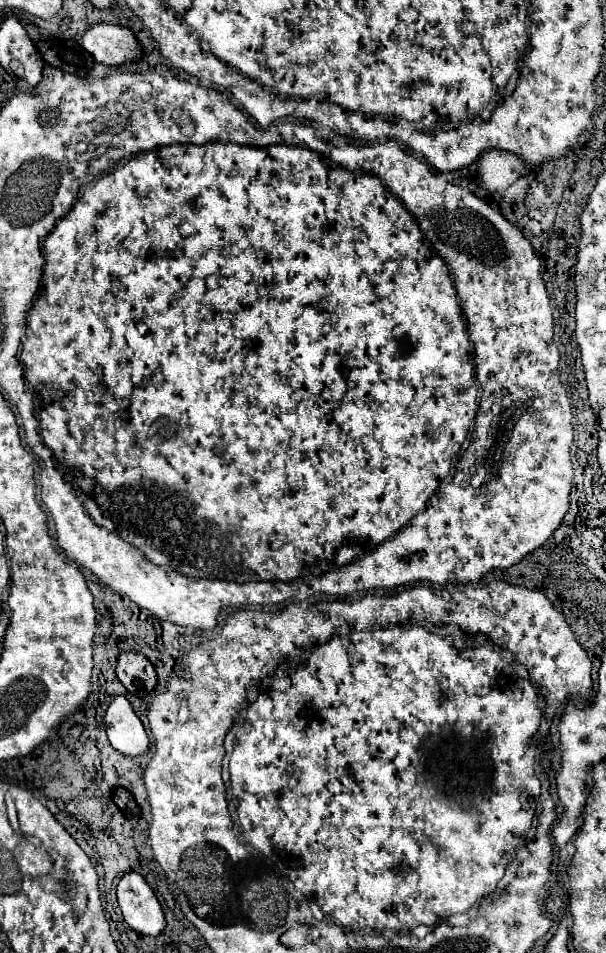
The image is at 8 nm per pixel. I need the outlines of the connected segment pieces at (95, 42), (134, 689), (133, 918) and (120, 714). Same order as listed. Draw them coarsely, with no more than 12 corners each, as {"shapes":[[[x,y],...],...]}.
{"shapes":[[[94,24],[80,46],[100,64],[138,60],[134,34],[116,24]],[[140,652],[118,656],[116,676],[130,694],[146,696],[156,672]],[[138,872],[120,878],[118,904],[138,934],[164,930],[162,906]],[[126,696],[104,716],[108,740],[124,756],[148,750],[148,736]]]}

